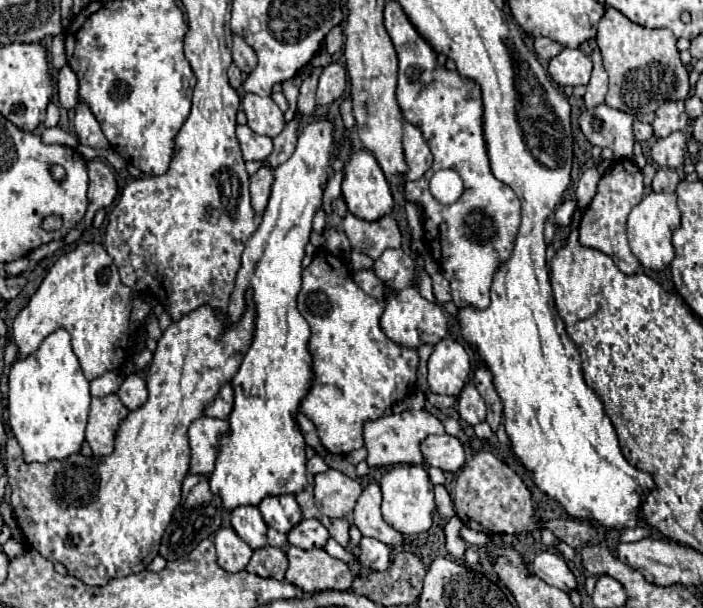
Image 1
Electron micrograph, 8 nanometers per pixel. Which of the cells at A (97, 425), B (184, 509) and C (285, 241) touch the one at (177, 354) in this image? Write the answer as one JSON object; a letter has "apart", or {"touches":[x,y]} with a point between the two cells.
{"A":{"touches":[114,438]},"B":{"touches":[173,513]},"C":{"touches":[239,319]}}

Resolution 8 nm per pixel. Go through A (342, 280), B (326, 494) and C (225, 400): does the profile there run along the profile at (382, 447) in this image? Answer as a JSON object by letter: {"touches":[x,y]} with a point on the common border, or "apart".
{"A":{"touches":[363,426]},"B":"apart","C":"apart"}

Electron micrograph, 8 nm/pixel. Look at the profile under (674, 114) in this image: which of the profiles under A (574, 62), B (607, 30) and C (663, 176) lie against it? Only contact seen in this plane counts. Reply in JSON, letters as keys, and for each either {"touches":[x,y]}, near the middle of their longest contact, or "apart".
{"A":"apart","B":{"touches":[666,102]},"C":"apart"}

